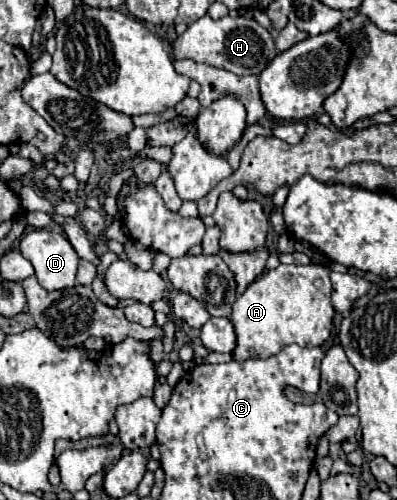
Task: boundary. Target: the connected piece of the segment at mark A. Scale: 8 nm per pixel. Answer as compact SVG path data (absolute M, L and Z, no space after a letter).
M279 264L263 278L257 278L233 304L231 324L237 334L233 360L245 362L249 358L271 358L289 344L321 346L333 328L331 282L329 268L317 264Z

